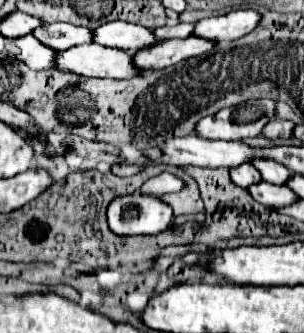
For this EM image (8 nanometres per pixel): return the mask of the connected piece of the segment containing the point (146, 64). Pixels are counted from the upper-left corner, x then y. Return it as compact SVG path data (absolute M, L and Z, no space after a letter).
M189 36L183 40L161 40L151 48L139 50L133 60L141 70L159 70L183 62L193 56L211 52L217 46L217 40L203 40L199 36Z

